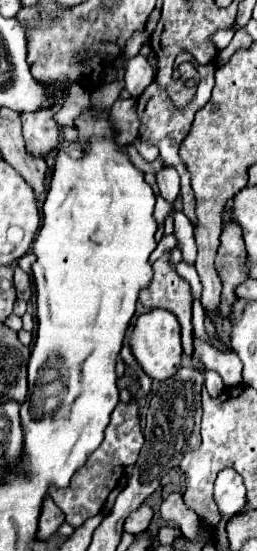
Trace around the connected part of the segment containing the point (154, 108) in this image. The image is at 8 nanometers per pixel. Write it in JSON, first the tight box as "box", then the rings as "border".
{"box":[137,52,215,224],"border":[[[181,52],[174,62],[172,74],[174,80],[180,78],[178,66],[184,62],[193,63],[195,68],[199,70],[199,74],[201,74],[201,82],[199,82],[199,86],[197,86],[195,98],[193,98],[185,108],[177,110],[177,108],[173,108],[173,104],[171,104],[171,99],[166,90],[159,88],[157,84],[153,82],[147,86],[147,88],[143,90],[143,94],[139,96],[139,100],[137,100],[137,112],[139,112],[139,120],[141,120],[139,136],[141,136],[143,140],[147,140],[147,142],[151,142],[153,146],[159,148],[163,166],[171,166],[171,168],[175,168],[175,170],[179,172],[179,176],[181,176],[181,194],[179,194],[179,196],[181,196],[181,210],[183,210],[183,214],[185,214],[193,224],[197,224],[197,216],[195,216],[195,206],[197,206],[197,202],[195,202],[195,194],[193,194],[193,188],[191,188],[191,178],[189,178],[189,172],[185,170],[185,164],[181,162],[177,150],[179,150],[179,144],[183,142],[183,138],[185,138],[185,136],[189,134],[189,130],[191,130],[193,116],[195,116],[199,108],[203,108],[203,106],[207,104],[207,100],[209,100],[209,96],[211,96],[211,90],[213,90],[213,76],[215,76],[215,64],[201,66],[201,64],[196,63],[193,56],[189,56],[189,52]]]}

